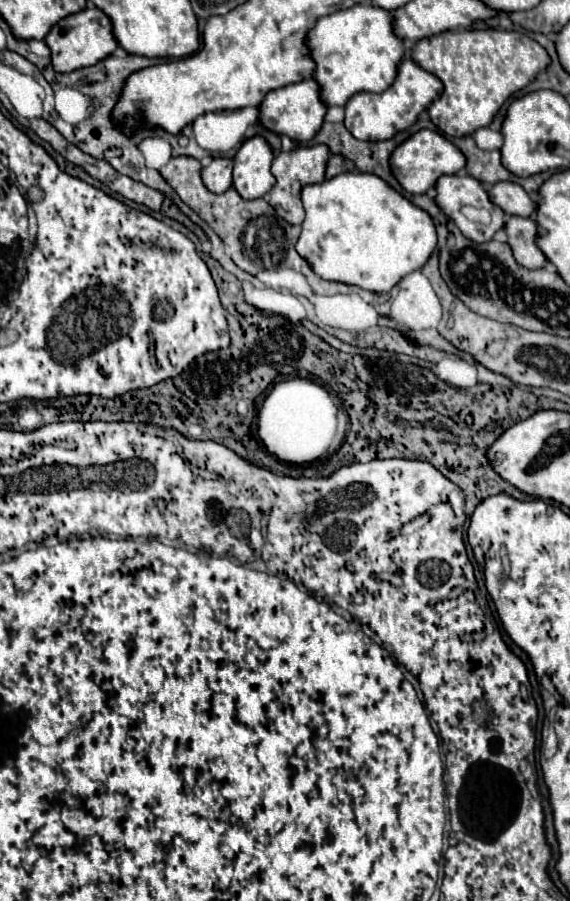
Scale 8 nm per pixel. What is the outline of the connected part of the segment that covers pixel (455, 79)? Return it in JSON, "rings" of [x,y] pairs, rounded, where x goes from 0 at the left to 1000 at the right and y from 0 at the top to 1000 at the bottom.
{"rings":[[[853,31],[853,33],[782,33],[782,36],[772,36],[765,40],[740,42],[723,53],[719,64],[733,73],[751,78],[754,82],[772,87],[775,93],[779,93],[775,107],[765,109],[751,118],[751,127],[754,127],[754,133],[765,138],[765,142],[772,142],[786,151],[821,151],[832,144],[856,140],[863,135],[863,131],[870,129],[870,124],[877,122],[877,118],[902,102],[916,100],[930,89],[937,89],[937,84],[958,75],[958,69],[965,69],[958,55],[944,47],[926,42],[923,38],[891,36],[891,33],[867,33],[867,31]]]}

